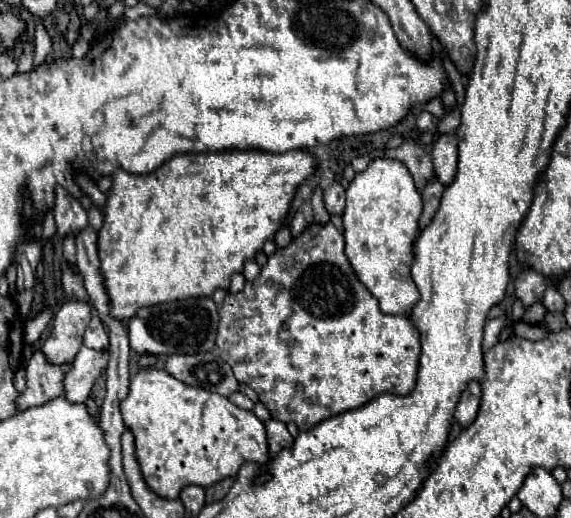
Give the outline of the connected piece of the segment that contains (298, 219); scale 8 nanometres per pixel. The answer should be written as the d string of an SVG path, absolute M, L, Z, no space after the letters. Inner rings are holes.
M297 212L294 215L289 226L291 228L290 231L291 231L292 237L296 238L305 230L305 228L308 226L308 223L305 220L303 214L300 212Z

